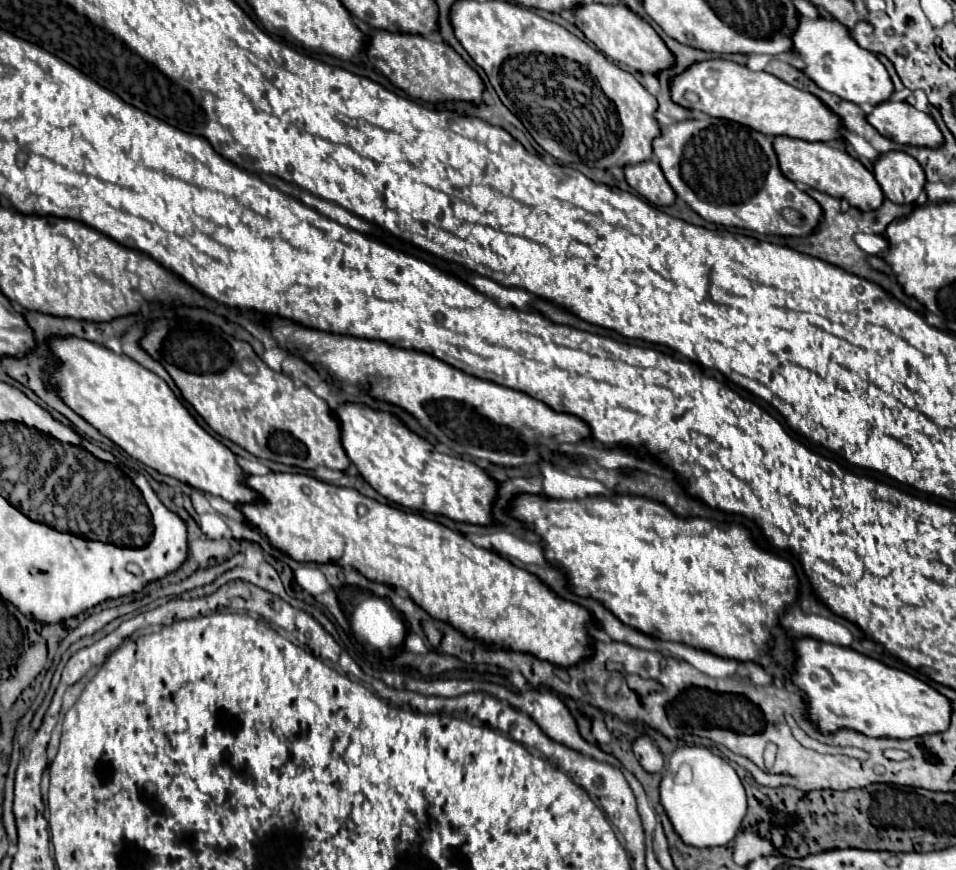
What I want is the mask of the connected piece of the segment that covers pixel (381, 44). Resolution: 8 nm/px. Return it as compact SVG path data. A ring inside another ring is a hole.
M377 29L369 33L367 55L377 71L381 71L395 87L403 89L407 95L425 99L431 103L447 101L447 99L463 99L481 103L483 81L481 77L457 55L449 45L431 41L423 35L411 33L391 33Z

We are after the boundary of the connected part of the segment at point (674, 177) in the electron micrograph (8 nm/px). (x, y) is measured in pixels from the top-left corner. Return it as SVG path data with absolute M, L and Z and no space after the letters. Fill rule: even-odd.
M705 115L705 119L685 119L673 125L661 125L661 135L653 139L653 155L659 167L663 169L665 179L677 193L677 197L681 197L705 221L725 225L725 227L757 231L761 235L785 235L785 237L787 235L795 235L795 237L809 235L821 219L821 207L817 207L815 199L809 199L805 191L801 191L793 181L789 181L781 173L777 155L769 139L771 137L759 131L753 131L745 125ZM787 207L799 211L805 223L791 225L783 217L783 209Z

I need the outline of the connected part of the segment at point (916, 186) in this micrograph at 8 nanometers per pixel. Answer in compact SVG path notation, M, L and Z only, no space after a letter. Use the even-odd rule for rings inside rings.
M903 151L881 153L873 163L873 175L893 203L915 203L925 185L923 167Z

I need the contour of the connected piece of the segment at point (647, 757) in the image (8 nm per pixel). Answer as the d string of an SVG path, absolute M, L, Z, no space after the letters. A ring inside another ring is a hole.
M639 735L635 741L633 741L633 753L637 757L637 761L641 763L641 767L649 773L657 773L663 769L663 763L665 763L665 757L663 753L659 751L659 747L655 745L653 739L649 739L647 735Z

